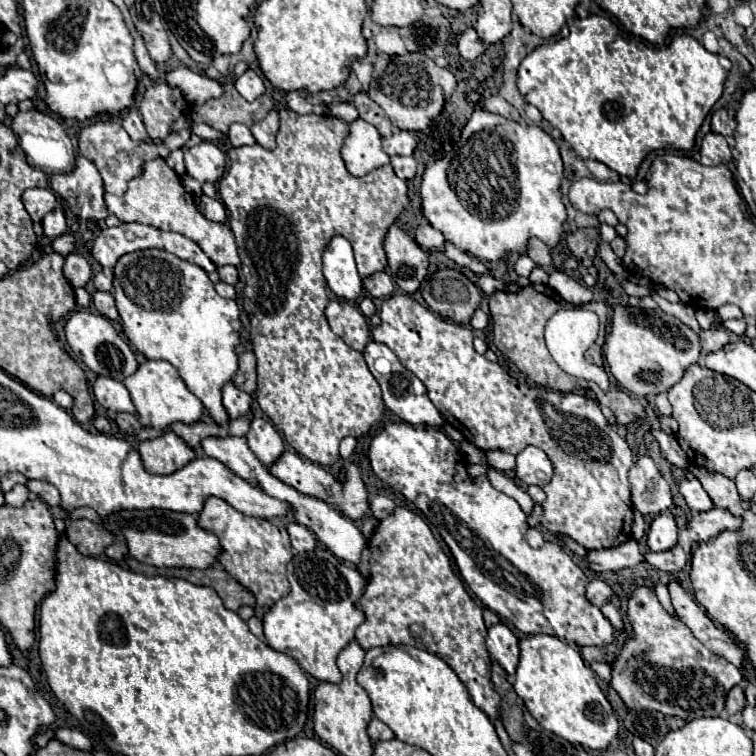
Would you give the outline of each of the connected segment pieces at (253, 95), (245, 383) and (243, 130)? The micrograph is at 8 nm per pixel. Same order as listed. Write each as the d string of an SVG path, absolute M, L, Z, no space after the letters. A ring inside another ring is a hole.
M246 69L246 73L242 73L240 77L236 77L236 79L234 79L234 87L236 87L236 91L238 91L246 101L254 101L254 99L258 99L258 97L266 91L262 79L260 79L252 69Z
M244 351L240 355L240 367L234 375L234 383L250 395L256 391L256 355L252 351Z
M232 123L230 131L228 131L228 139L234 147L242 147L242 145L254 145L254 137L250 133L250 129L242 123Z

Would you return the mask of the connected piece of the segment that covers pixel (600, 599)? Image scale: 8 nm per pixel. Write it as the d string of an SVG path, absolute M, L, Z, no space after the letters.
M600 579L590 581L586 587L586 599L596 607L602 607L606 601L610 601L610 595L612 595L612 589Z

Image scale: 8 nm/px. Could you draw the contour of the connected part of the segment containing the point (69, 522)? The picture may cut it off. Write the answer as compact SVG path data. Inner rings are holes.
M66 519L66 537L82 553L90 557L100 557L104 549L112 543L112 535L100 525L88 519Z

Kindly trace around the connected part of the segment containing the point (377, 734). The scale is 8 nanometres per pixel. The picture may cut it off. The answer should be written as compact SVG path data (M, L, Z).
M372 719L368 725L368 735L372 741L380 741L380 739L394 739L394 733L390 731L388 725L384 725L380 719Z

